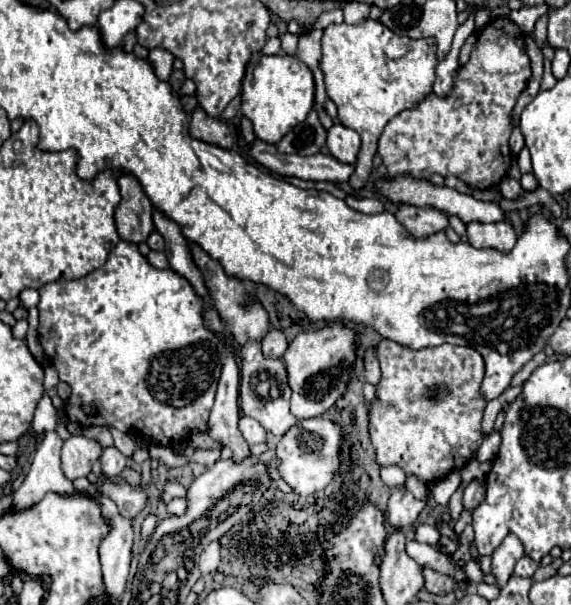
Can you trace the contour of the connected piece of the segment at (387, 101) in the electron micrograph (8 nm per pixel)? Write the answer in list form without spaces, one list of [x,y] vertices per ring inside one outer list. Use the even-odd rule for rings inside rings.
[[[367,19],[359,25],[331,23],[321,37],[323,55],[319,67],[325,75],[325,89],[329,99],[337,105],[339,121],[357,131],[361,137],[361,151],[357,155],[355,173],[349,185],[361,191],[367,185],[373,157],[377,153],[377,139],[383,127],[403,109],[415,107],[435,83],[435,39],[407,39],[393,33],[381,21]]]

